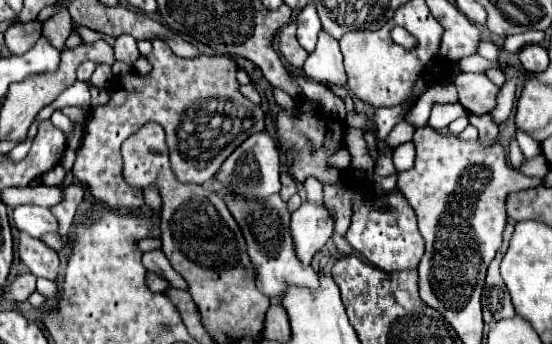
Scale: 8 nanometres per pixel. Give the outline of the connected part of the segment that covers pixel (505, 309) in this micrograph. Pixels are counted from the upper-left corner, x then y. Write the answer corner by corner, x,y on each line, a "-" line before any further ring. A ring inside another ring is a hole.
508,222
506,230
504,230
504,242
502,242
496,258
488,266
488,276
486,276
486,284
484,284
484,292
482,292
482,312
484,312
484,322
486,324
490,324
494,320
498,322
498,320
504,320
504,318
512,318
516,314
514,306
510,302
510,294
506,290
506,284
500,276
500,260
506,254
512,228
514,228
514,224

